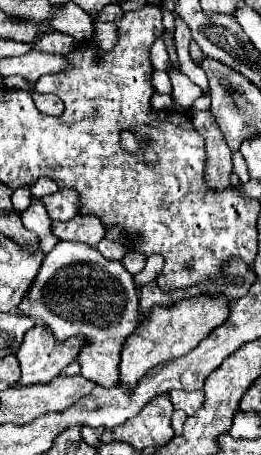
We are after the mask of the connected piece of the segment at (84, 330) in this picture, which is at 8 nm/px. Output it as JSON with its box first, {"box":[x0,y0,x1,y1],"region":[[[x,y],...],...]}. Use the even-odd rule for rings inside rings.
{"box":[19,241,139,389],"region":[[[59,241],[45,255],[41,271],[29,289],[29,299],[21,303],[19,311],[45,323],[57,339],[67,339],[77,333],[85,335],[89,343],[77,357],[81,375],[107,389],[119,385],[121,349],[127,335],[139,325],[137,287],[133,275],[119,261],[105,259],[97,249],[85,247],[85,243]]]}

